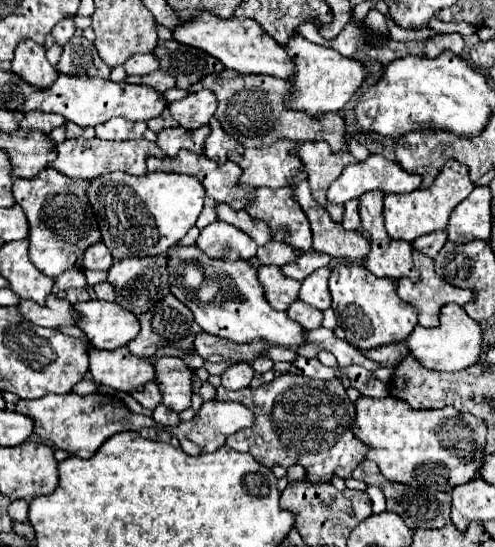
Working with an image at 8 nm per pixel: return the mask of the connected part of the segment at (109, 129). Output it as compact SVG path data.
M112 118L102 126L96 126L96 136L100 140L156 140L156 134L146 126L146 122L126 122L124 118Z

